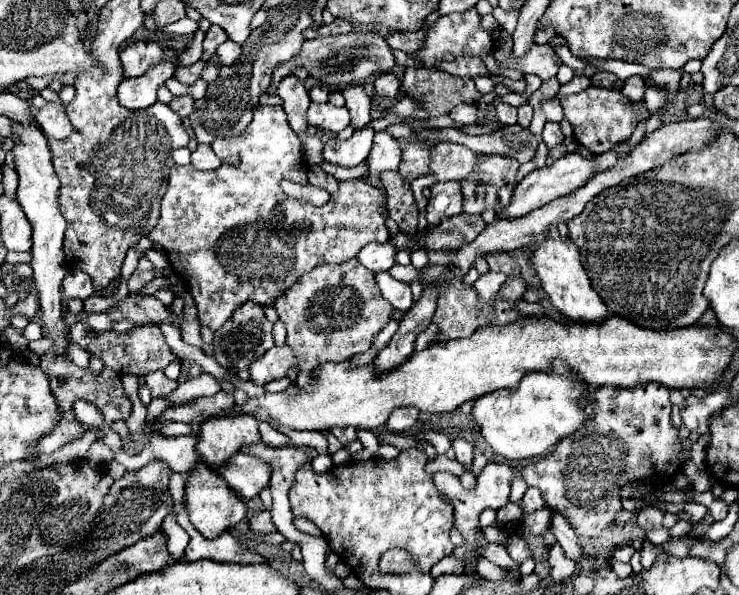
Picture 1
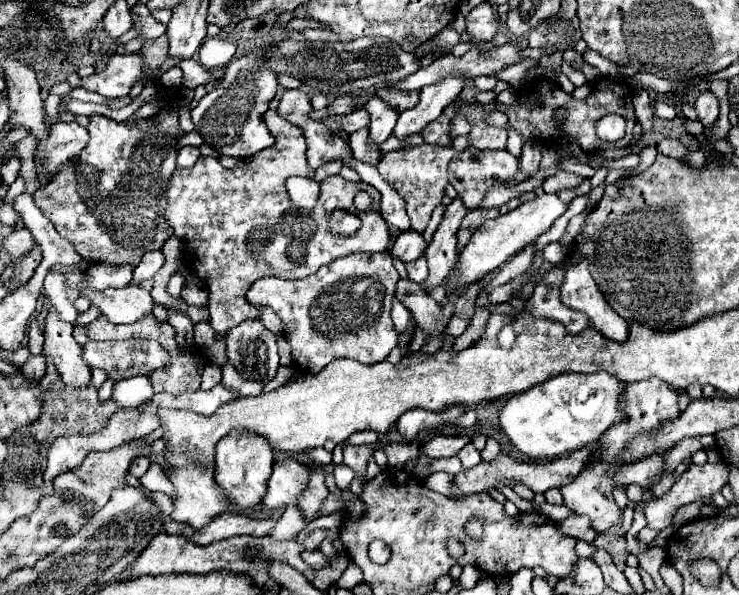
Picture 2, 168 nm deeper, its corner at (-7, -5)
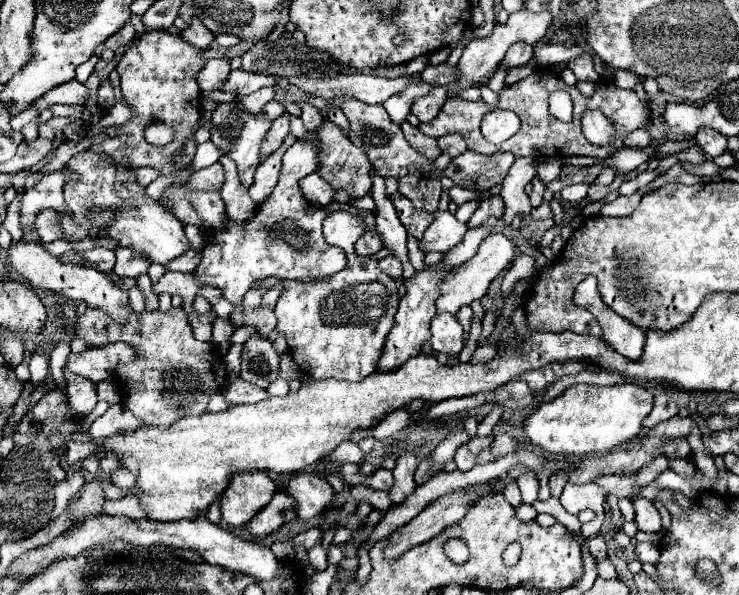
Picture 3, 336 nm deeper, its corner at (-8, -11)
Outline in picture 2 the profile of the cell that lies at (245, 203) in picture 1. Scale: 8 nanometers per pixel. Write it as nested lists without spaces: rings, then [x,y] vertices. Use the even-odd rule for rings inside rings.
[[[269,109],[267,113],[265,113],[265,123],[267,123],[267,127],[269,127],[269,131],[273,133],[273,137],[277,139],[275,141],[275,145],[273,147],[269,147],[269,149],[263,149],[263,153],[257,153],[255,157],[251,157],[251,159],[247,159],[247,163],[245,165],[241,165],[241,167],[235,167],[235,169],[225,169],[225,167],[221,167],[221,163],[217,161],[217,159],[213,159],[213,157],[199,157],[199,161],[195,163],[195,167],[191,167],[191,169],[175,169],[175,173],[169,177],[169,185],[167,185],[167,211],[165,211],[165,217],[167,217],[167,221],[169,221],[169,225],[173,227],[173,231],[175,231],[175,237],[179,237],[179,239],[183,239],[183,243],[185,243],[185,257],[189,259],[189,265],[191,265],[191,269],[197,273],[197,277],[199,279],[203,279],[203,283],[207,285],[207,289],[209,289],[209,303],[207,303],[207,309],[209,309],[209,313],[211,313],[211,327],[217,331],[217,335],[225,335],[229,329],[233,329],[235,325],[239,325],[239,323],[243,323],[243,321],[247,319],[256,319],[256,310],[250,310],[250,304],[246,302],[245,295],[247,295],[247,291],[249,291],[249,287],[257,281],[257,279],[261,279],[261,277],[267,277],[267,275],[275,275],[275,277],[283,277],[283,279],[303,279],[303,277],[307,277],[307,275],[313,275],[313,273],[317,273],[319,271],[319,267],[323,267],[323,265],[329,265],[331,261],[335,261],[335,259],[339,259],[339,257],[343,257],[343,255],[347,255],[347,253],[377,253],[377,251],[383,251],[385,247],[387,247],[387,243],[389,243],[389,231],[387,231],[387,223],[381,219],[381,215],[379,215],[379,203],[381,203],[381,195],[379,195],[379,191],[377,189],[373,189],[371,185],[367,185],[367,183],[355,183],[355,187],[353,187],[353,183],[343,183],[343,187],[339,189],[339,193],[333,193],[333,195],[339,195],[339,197],[331,197],[331,199],[325,199],[323,201],[323,205],[319,203],[317,205],[317,209],[299,209],[299,207],[295,207],[293,205],[293,201],[289,199],[289,195],[287,195],[287,189],[285,189],[285,181],[287,181],[287,177],[291,177],[291,175],[303,175],[303,177],[313,177],[315,175],[315,171],[309,167],[309,163],[307,163],[307,159],[305,159],[305,151],[307,151],[307,141],[305,141],[305,135],[303,135],[303,131],[299,129],[299,127],[295,127],[295,125],[291,125],[291,123],[287,123],[287,121],[283,121],[283,117],[279,117],[277,115],[277,111],[273,111],[273,109]],[[359,189],[363,189],[363,191],[367,191],[367,193],[371,193],[371,199],[373,199],[373,203],[371,203],[371,209],[369,211],[361,211],[361,213],[357,213],[359,215],[359,219],[361,219],[361,229],[357,231],[357,233],[353,233],[353,235],[349,235],[349,237],[335,237],[335,235],[331,235],[329,231],[327,231],[327,215],[333,211],[333,209],[329,209],[329,207],[325,207],[325,205],[333,205],[333,203],[337,203],[337,207],[335,209],[353,209],[353,201],[351,201],[351,195],[353,193],[357,193]]]

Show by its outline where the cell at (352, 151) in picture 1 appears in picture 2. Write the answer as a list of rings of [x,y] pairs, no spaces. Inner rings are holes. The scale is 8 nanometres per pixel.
[[[373,97],[367,101],[367,111],[371,113],[371,125],[369,125],[369,137],[377,145],[381,145],[391,133],[397,123],[399,111],[395,107],[389,107],[383,99]]]

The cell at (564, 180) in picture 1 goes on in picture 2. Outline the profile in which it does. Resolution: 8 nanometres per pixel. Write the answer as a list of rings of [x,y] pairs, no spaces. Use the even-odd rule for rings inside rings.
[[[541,193],[541,195],[537,195],[537,199],[519,205],[515,211],[509,211],[507,215],[499,215],[497,219],[483,223],[473,233],[471,241],[463,247],[463,251],[459,255],[459,265],[457,265],[459,277],[457,277],[457,281],[451,281],[451,285],[453,287],[467,287],[471,283],[477,283],[487,273],[501,267],[511,255],[519,253],[525,245],[533,243],[539,235],[543,235],[553,225],[553,221],[557,217],[561,217],[565,211],[567,211],[567,205],[555,193],[551,193],[551,195]]]

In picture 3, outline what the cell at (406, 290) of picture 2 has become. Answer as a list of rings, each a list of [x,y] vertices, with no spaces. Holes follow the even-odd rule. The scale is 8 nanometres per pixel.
[[[448,313],[436,315],[430,323],[430,333],[432,333],[430,345],[436,353],[440,353],[440,351],[444,351],[448,355],[460,353],[460,349],[464,345],[462,325],[456,321],[454,315],[448,315]]]

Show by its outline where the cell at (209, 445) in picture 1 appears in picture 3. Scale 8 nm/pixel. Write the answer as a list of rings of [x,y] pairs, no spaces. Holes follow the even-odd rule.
[[[240,471],[230,477],[228,487],[220,495],[222,521],[232,527],[246,525],[276,491],[266,471]]]

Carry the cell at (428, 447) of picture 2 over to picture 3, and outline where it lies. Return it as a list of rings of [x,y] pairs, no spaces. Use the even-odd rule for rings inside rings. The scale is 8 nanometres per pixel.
[[[472,437],[472,439],[466,443],[466,447],[468,447],[474,455],[478,455],[482,449],[490,447],[490,443],[492,443],[492,437]]]

